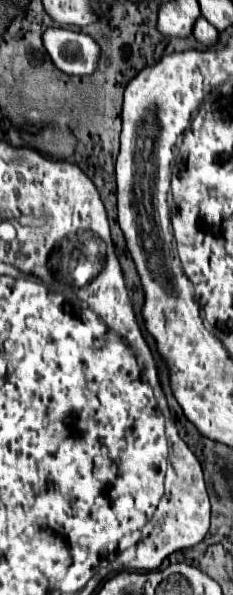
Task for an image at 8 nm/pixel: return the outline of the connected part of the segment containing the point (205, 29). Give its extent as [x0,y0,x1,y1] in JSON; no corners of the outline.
[193,17,217,45]

